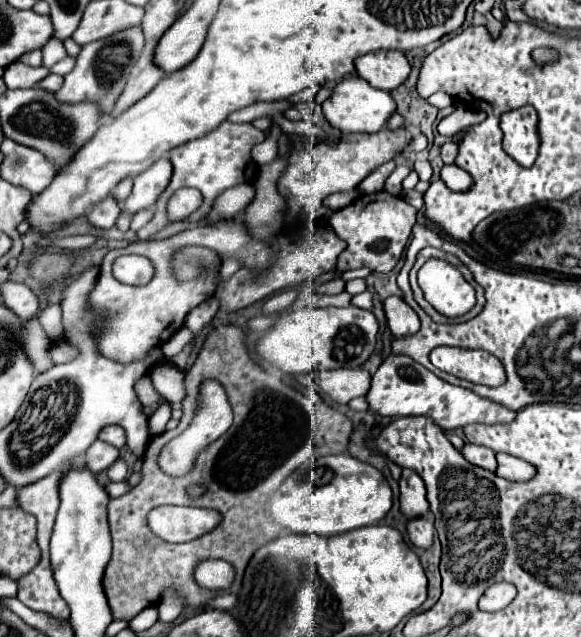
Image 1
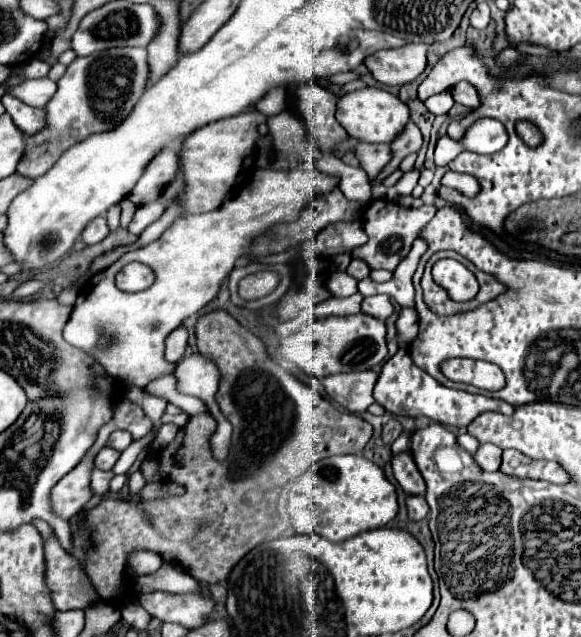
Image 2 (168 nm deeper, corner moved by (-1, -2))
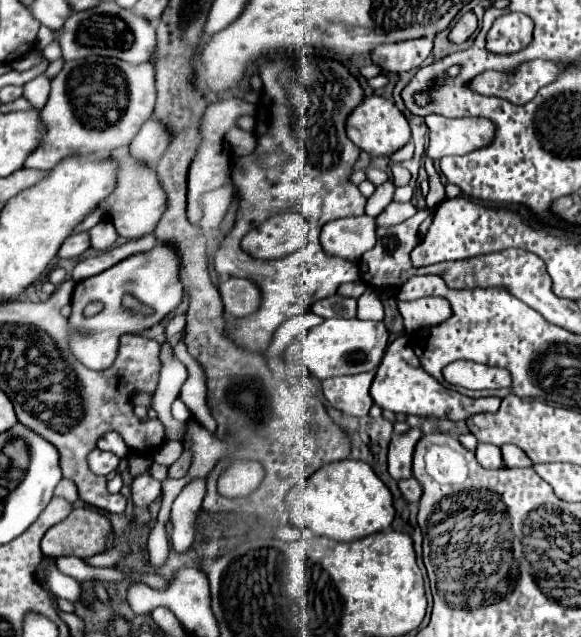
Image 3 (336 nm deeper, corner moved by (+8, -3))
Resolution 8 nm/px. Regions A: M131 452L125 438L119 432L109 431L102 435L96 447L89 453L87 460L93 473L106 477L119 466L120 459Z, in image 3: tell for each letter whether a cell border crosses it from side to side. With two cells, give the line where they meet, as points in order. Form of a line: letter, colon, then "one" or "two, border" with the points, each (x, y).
A: two, border (96, 447), (111, 451), (119, 459)

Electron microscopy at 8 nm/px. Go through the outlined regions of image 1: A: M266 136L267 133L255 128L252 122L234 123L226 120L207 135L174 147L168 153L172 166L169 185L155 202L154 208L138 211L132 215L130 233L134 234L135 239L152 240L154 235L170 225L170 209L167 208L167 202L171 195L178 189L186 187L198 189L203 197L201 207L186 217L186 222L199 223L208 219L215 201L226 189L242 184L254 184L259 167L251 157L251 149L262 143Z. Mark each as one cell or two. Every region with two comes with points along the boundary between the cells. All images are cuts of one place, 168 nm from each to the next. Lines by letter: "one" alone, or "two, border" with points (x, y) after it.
A: two, border (154, 208), (153, 216), (133, 233)

